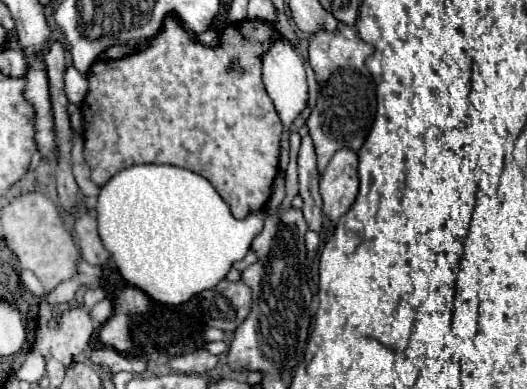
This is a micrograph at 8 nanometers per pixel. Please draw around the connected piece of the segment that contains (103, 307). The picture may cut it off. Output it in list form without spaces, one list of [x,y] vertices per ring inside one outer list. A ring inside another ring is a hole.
[[[100,300],[98,304],[94,304],[90,310],[90,316],[92,316],[92,322],[94,322],[94,328],[100,328],[114,312],[112,308],[112,302],[110,300]]]

